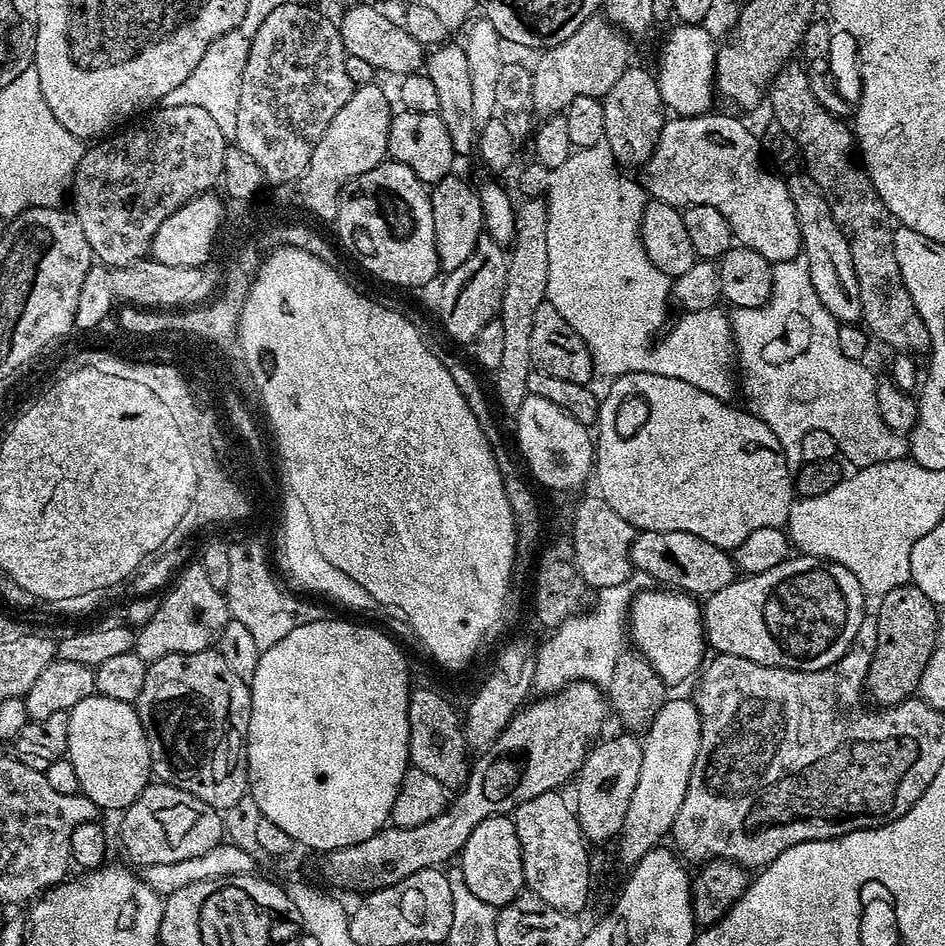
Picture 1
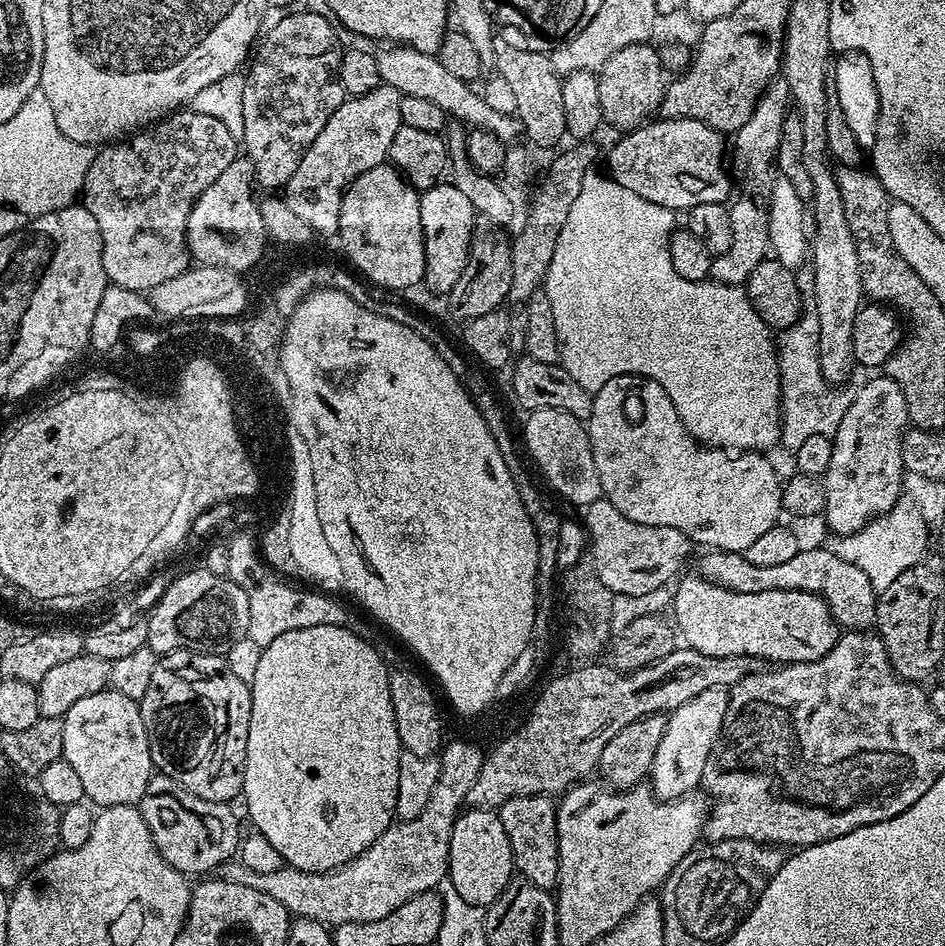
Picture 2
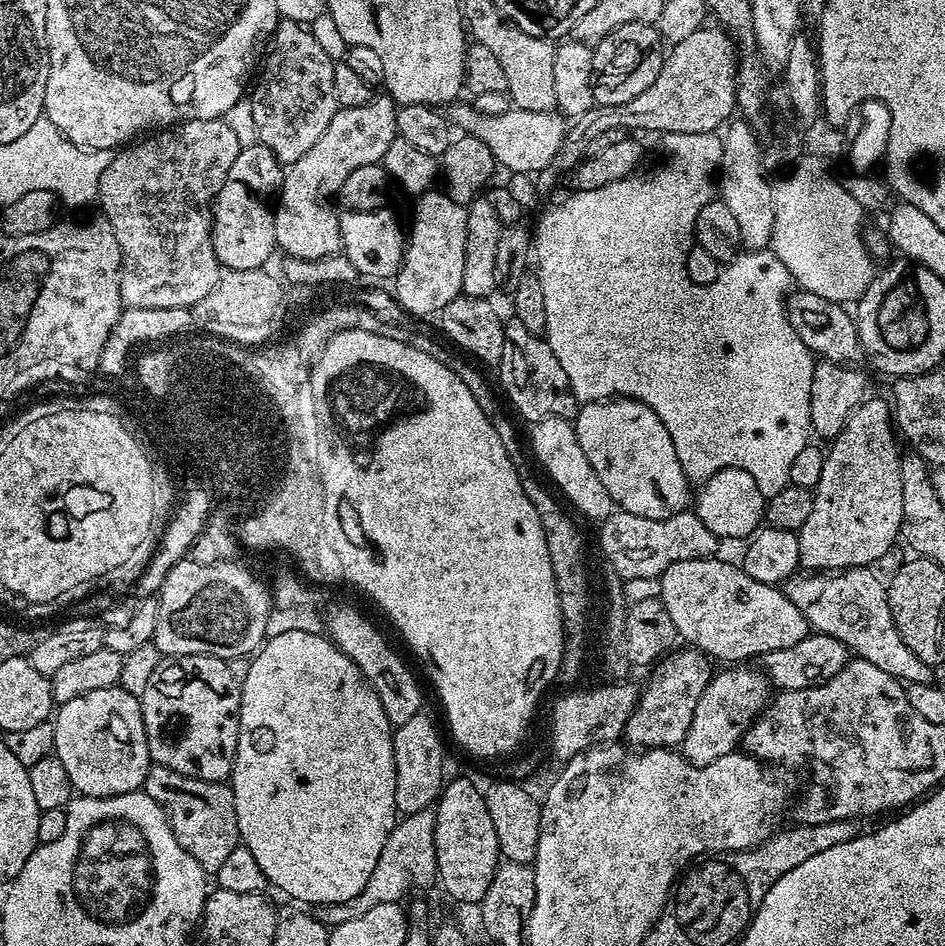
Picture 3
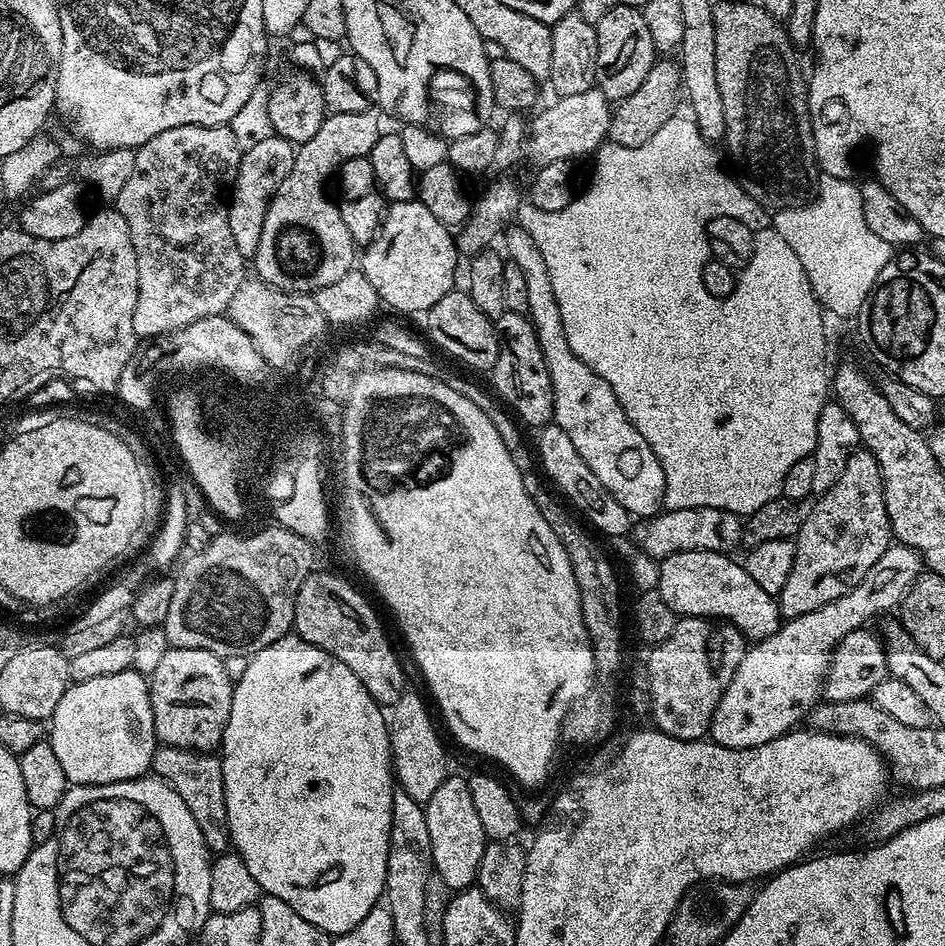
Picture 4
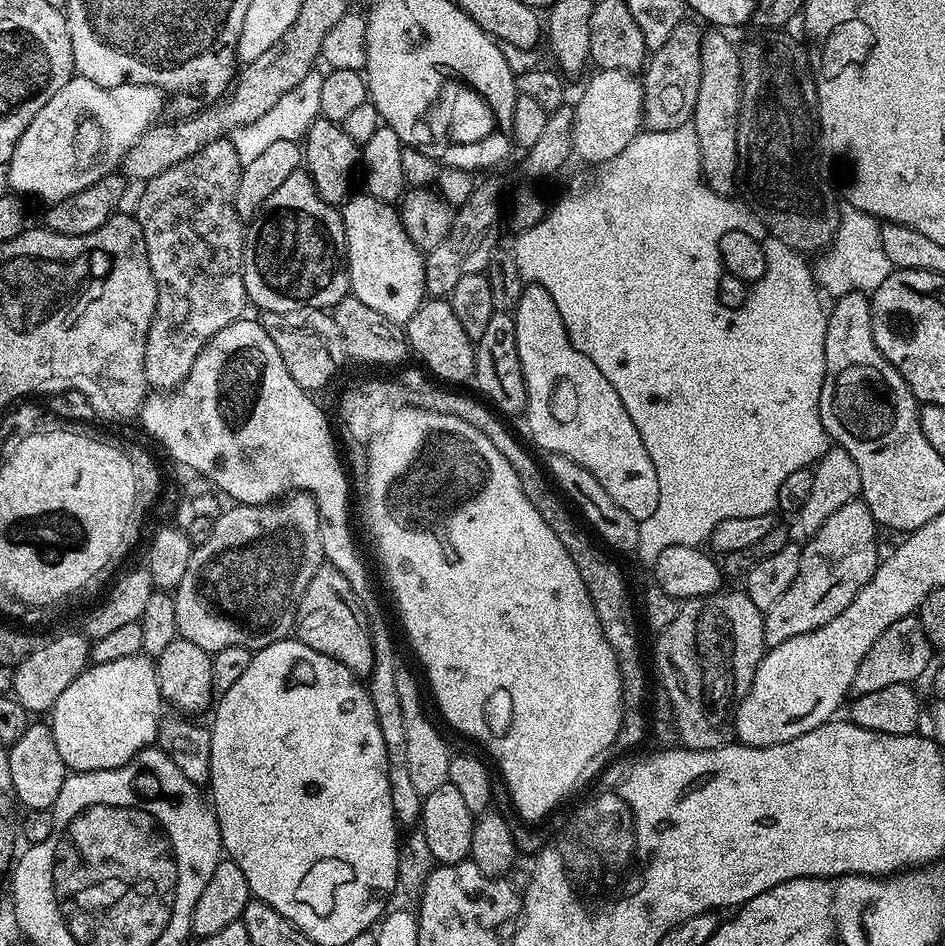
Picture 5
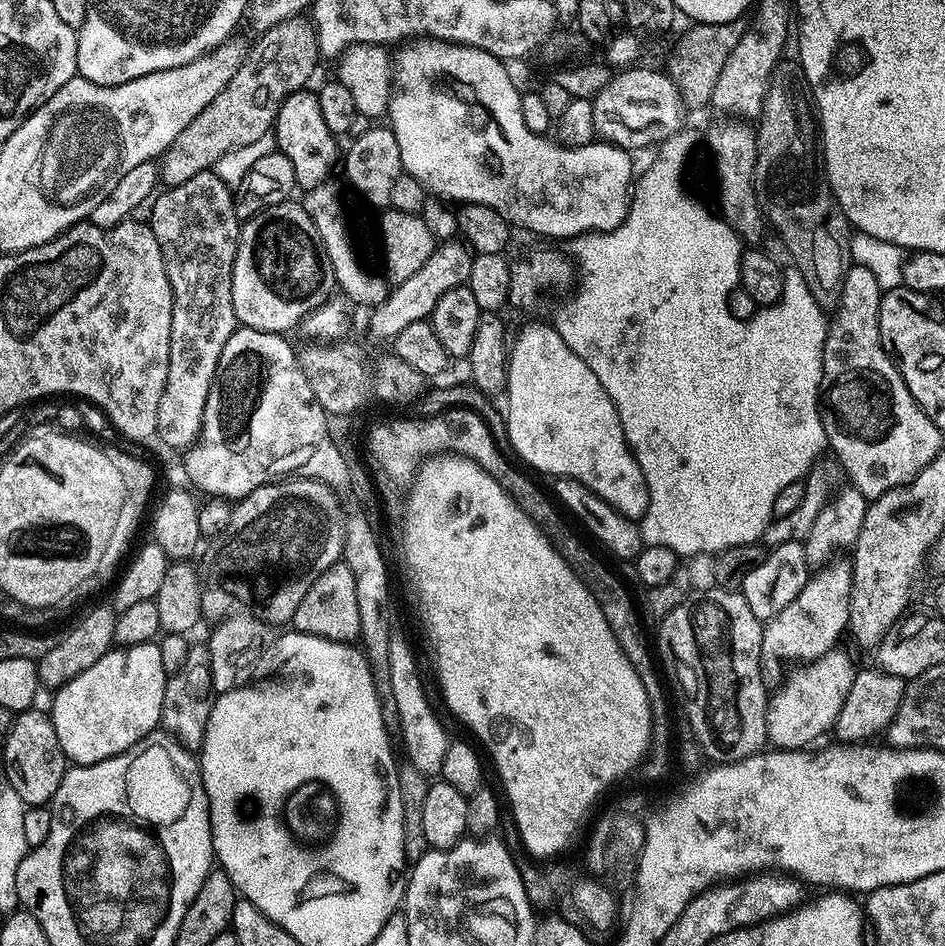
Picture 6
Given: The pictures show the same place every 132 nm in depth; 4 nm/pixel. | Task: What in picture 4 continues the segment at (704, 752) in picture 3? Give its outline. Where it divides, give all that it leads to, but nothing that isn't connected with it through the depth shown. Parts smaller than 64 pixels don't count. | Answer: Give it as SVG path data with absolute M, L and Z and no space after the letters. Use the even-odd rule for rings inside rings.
M893 543L870 566L866 578L858 586L854 586L842 598L822 606L818 610L810 610L801 616L785 619L780 629L770 634L764 640L757 640L745 651L742 662L738 662L738 670L734 670L734 678L730 678L730 686L722 694L718 706L712 715L710 739L714 744L721 744L727 748L753 748L762 746L774 738L783 736L785 732L793 731L800 719L807 717L816 707L822 696L824 674L830 659L832 649L854 630L865 627L875 616L883 617L897 607L910 590L913 582L919 578L922 571L922 557L919 552L907 548L905 544Z

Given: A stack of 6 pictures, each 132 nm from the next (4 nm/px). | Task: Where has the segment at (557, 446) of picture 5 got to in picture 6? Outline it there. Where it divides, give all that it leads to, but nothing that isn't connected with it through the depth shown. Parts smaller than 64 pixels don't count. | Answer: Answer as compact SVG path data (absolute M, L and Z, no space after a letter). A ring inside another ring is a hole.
M551 323L528 324L516 341L511 341L507 394L508 441L533 473L549 472L552 478L568 476L582 482L627 520L639 522L644 517L648 505L646 478L626 442L618 410L610 394L602 390L598 374L566 346Z

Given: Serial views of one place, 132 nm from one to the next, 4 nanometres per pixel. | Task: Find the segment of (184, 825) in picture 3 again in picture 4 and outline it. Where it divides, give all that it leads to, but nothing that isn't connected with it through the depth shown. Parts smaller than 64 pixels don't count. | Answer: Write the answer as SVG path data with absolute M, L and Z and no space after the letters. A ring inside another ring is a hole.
M160 746L152 756L150 772L160 780L165 780L174 790L178 790L190 814L194 814L194 822L198 822L198 830L202 830L202 838L206 838L209 849L216 854L229 851L226 794L219 755Z

